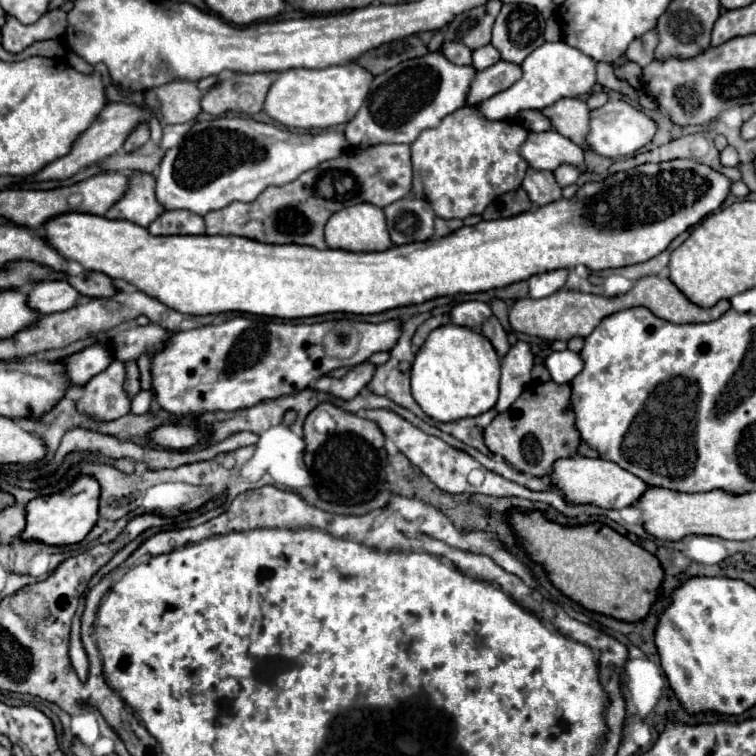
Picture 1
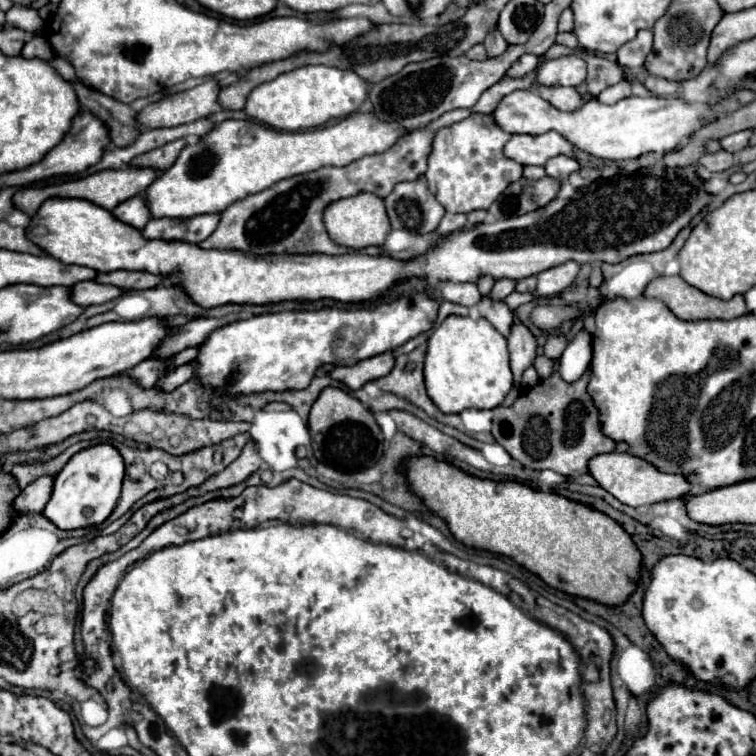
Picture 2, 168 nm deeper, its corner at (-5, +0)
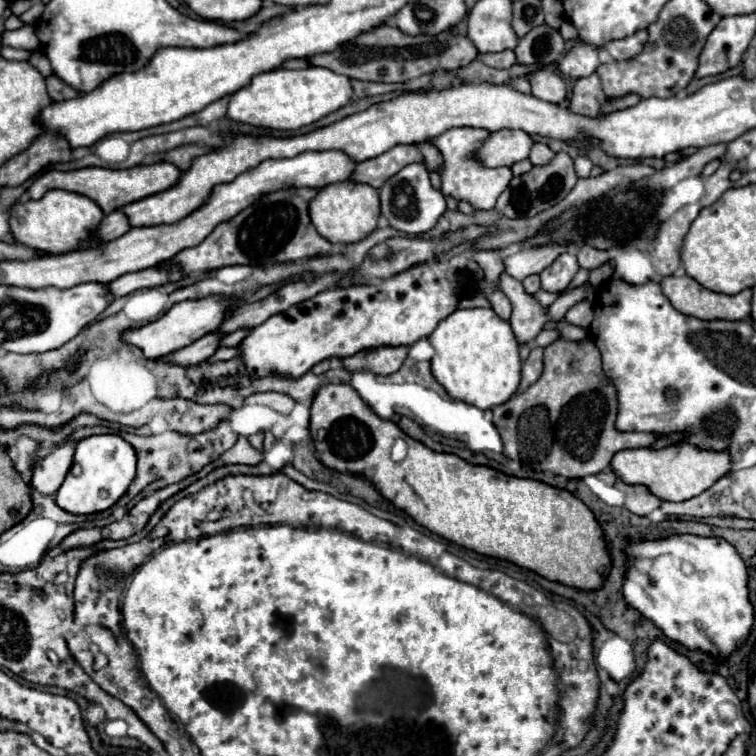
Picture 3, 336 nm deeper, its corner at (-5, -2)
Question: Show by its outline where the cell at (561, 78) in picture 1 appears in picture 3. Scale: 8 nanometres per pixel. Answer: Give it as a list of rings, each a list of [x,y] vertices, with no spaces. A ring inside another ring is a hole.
[[[579,42],[575,44],[565,56],[563,60],[559,62],[559,70],[565,74],[565,76],[571,76],[571,78],[581,78],[581,76],[589,76],[593,74],[601,60],[599,60],[599,48],[593,46],[593,44],[585,44],[585,42]]]

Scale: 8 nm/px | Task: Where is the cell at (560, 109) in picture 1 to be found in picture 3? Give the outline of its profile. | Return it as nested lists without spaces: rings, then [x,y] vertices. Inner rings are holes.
[[[539,68],[539,70],[531,72],[527,78],[531,82],[535,98],[553,102],[553,104],[559,104],[565,100],[565,94],[567,94],[565,82],[557,72],[553,72],[549,68]]]

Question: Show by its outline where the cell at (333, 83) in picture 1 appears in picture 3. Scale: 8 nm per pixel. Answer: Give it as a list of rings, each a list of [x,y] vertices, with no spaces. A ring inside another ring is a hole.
[[[319,66],[305,70],[279,68],[273,72],[257,74],[251,80],[251,86],[235,92],[229,100],[227,118],[265,130],[293,132],[343,108],[351,100],[351,96],[353,90],[349,78],[329,72],[327,68],[319,68]]]

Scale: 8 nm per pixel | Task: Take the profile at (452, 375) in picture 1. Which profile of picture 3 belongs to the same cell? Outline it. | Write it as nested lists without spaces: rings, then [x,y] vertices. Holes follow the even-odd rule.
[[[493,308],[455,310],[439,322],[435,332],[429,336],[429,342],[435,348],[431,360],[433,376],[455,400],[481,410],[491,410],[505,404],[517,392],[521,382],[519,344],[513,336],[511,324],[499,318]]]

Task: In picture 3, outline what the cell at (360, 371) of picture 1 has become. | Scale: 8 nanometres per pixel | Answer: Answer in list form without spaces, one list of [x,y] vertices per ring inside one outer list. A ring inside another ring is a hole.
[[[381,346],[381,348],[361,350],[353,356],[347,356],[343,360],[343,364],[349,372],[371,370],[375,374],[387,376],[387,374],[397,372],[405,358],[407,358],[407,348],[405,346]]]

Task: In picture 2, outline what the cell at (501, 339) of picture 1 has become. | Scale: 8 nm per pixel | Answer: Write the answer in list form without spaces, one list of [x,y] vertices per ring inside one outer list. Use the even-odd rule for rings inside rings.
[[[483,296],[477,308],[479,308],[479,314],[493,324],[495,330],[499,330],[505,338],[509,336],[509,330],[513,326],[513,312],[503,302],[493,302],[487,296]]]

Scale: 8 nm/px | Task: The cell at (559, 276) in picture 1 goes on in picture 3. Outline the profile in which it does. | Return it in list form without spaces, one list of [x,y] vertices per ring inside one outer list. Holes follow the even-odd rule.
[[[565,252],[565,254],[557,256],[557,260],[549,268],[545,268],[541,272],[541,288],[547,292],[559,294],[569,286],[569,282],[577,274],[577,270],[579,270],[579,264],[577,264],[575,254]]]

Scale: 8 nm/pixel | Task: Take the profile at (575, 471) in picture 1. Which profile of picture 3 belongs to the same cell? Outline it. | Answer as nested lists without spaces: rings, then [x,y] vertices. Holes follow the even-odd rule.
[[[689,442],[671,444],[665,448],[635,448],[635,450],[621,450],[613,458],[613,470],[617,476],[627,484],[645,484],[655,496],[661,500],[683,502],[689,500],[707,488],[711,488],[719,478],[731,472],[733,462],[729,452],[713,452],[705,448],[697,448]]]

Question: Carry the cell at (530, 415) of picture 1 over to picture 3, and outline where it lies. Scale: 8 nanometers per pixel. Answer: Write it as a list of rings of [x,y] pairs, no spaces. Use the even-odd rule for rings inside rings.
[[[565,338],[555,340],[545,348],[543,374],[525,392],[517,392],[509,402],[493,408],[493,424],[503,440],[503,454],[515,462],[529,468],[549,470],[565,478],[583,478],[589,474],[599,474],[609,468],[611,458],[619,450],[645,448],[657,440],[657,434],[649,432],[619,432],[615,428],[617,420],[617,388],[613,380],[603,372],[601,352],[591,338],[583,342],[571,342]]]

